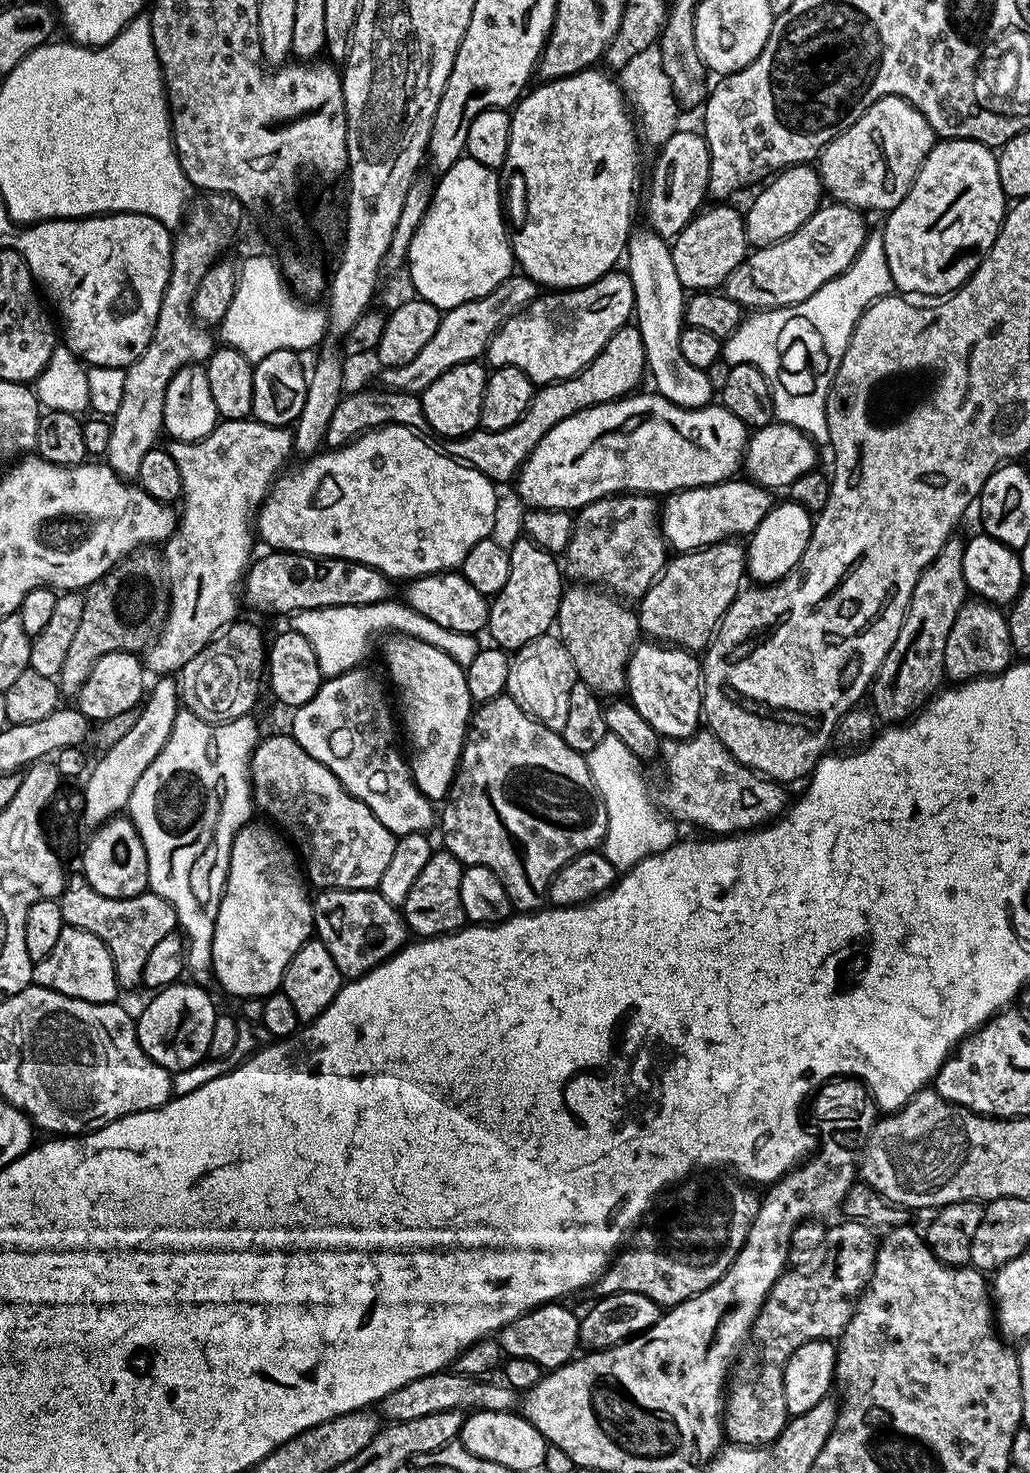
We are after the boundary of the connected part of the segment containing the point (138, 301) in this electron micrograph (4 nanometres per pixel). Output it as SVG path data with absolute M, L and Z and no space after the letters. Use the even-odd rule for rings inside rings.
M121 212L118 219L112 214L101 214L99 216L89 216L87 218L61 218L59 220L42 220L34 224L21 227L15 233L15 251L24 257L26 266L30 270L33 280L42 289L43 295L56 303L56 308L60 311L60 316L64 319L62 324L62 340L70 351L79 356L85 365L96 365L98 367L116 367L127 369L146 350L146 346L152 337L152 331L156 329L156 319L158 310L162 306L162 294L168 285L170 278L170 266L172 265L172 246L174 236L170 229L162 222L158 222L153 216L143 216L137 212ZM120 264L120 281L108 280L103 284L100 280L88 280L96 272L96 268L116 268Z

